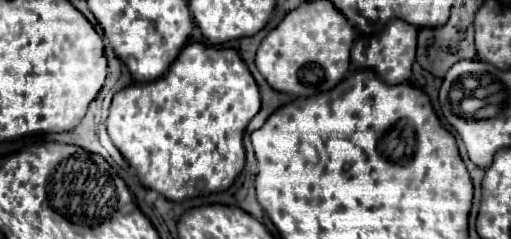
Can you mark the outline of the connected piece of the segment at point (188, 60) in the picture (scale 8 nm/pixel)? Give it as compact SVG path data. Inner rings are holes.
M189 43L169 67L167 75L153 83L130 85L132 76L125 65L122 68L122 75L117 82L121 91L113 95L107 117L107 137L111 137L109 143L121 151L129 165L135 167L139 181L149 189L157 189L171 201L193 197L195 185L203 185L209 191L229 189L245 165L245 127L261 107L259 87L239 53L235 49L215 49L203 43Z

